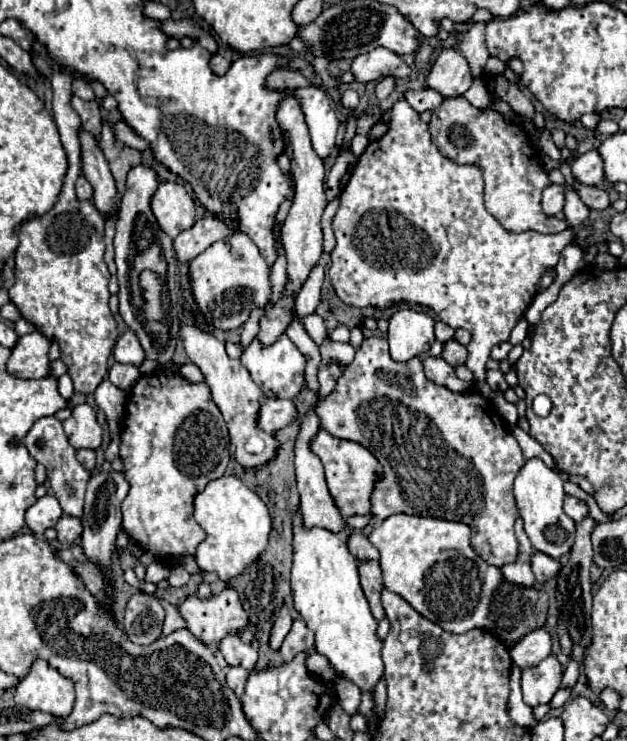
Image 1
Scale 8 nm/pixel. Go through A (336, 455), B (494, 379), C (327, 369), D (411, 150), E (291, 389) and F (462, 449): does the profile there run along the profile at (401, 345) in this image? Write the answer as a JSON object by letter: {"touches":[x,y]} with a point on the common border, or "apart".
{"A":"apart","B":"apart","C":"apart","D":{"touches":[432,315]},"E":"apart","F":{"touches":[395,359]}}

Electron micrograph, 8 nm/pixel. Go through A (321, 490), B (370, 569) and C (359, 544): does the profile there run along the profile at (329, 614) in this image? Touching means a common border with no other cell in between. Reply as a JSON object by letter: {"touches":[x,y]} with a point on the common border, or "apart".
{"A":{"touches":[314,525]},"B":{"touches":[364,593]},"C":{"touches":[350,552]}}

